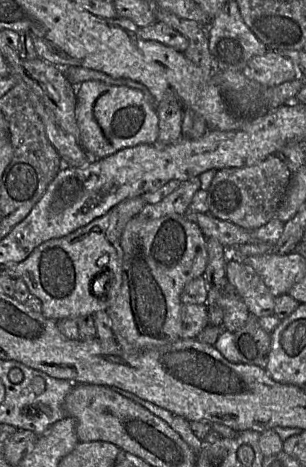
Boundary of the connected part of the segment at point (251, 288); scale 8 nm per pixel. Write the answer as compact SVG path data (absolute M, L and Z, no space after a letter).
M227 259L226 278L257 317L274 315L276 297L270 292L261 277L239 260Z

